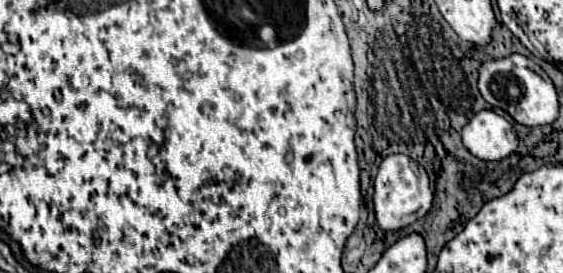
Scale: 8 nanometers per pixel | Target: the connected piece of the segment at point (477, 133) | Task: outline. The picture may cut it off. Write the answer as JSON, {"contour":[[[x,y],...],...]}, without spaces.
{"contour":[[[481,111],[463,127],[463,145],[477,159],[499,161],[517,149],[517,135],[505,117]]]}

